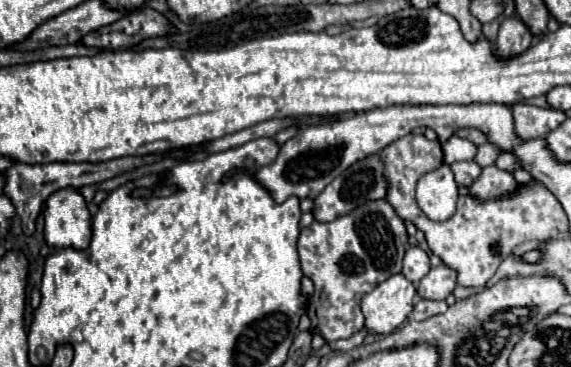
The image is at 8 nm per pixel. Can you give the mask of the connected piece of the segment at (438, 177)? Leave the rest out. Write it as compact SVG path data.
M449 164L423 174L417 182L417 204L431 220L449 220L457 206L457 182Z

